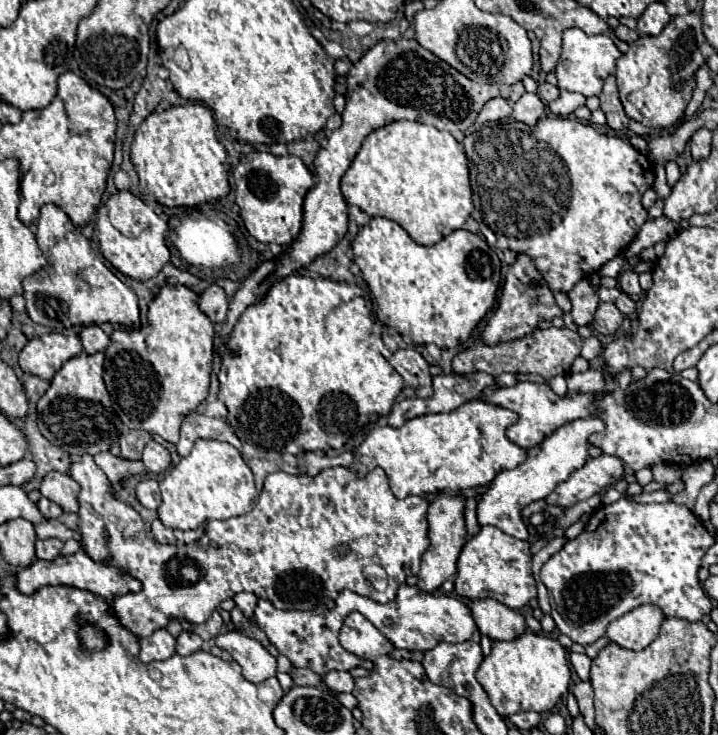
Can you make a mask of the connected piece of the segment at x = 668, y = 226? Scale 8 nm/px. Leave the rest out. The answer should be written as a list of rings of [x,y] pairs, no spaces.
[[[660,216],[660,218],[650,218],[644,222],[644,226],[640,228],[640,232],[636,234],[636,238],[630,242],[630,246],[624,250],[626,258],[638,256],[644,248],[660,242],[660,240],[668,240],[678,232],[678,224],[674,224],[670,218]]]

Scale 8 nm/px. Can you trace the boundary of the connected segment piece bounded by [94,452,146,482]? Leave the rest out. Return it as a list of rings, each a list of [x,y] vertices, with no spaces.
[[[110,452],[96,454],[94,462],[102,468],[102,472],[108,476],[110,482],[114,482],[114,480],[126,480],[126,476],[134,476],[134,474],[146,474],[146,468],[144,468],[142,462],[124,460],[120,456],[112,456]]]

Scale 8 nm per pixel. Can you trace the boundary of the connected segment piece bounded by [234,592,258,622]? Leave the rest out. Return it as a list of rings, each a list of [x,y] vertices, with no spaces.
[[[240,592],[238,596],[234,596],[234,602],[236,602],[236,606],[244,612],[244,616],[252,622],[252,610],[254,610],[254,606],[256,606],[256,596],[252,594],[252,592]]]

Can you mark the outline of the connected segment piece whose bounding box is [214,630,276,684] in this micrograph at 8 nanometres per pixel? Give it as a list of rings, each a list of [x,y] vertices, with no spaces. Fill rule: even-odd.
[[[234,630],[218,634],[214,642],[218,648],[232,654],[232,658],[242,666],[242,674],[246,680],[258,684],[276,676],[276,658],[260,642]]]

